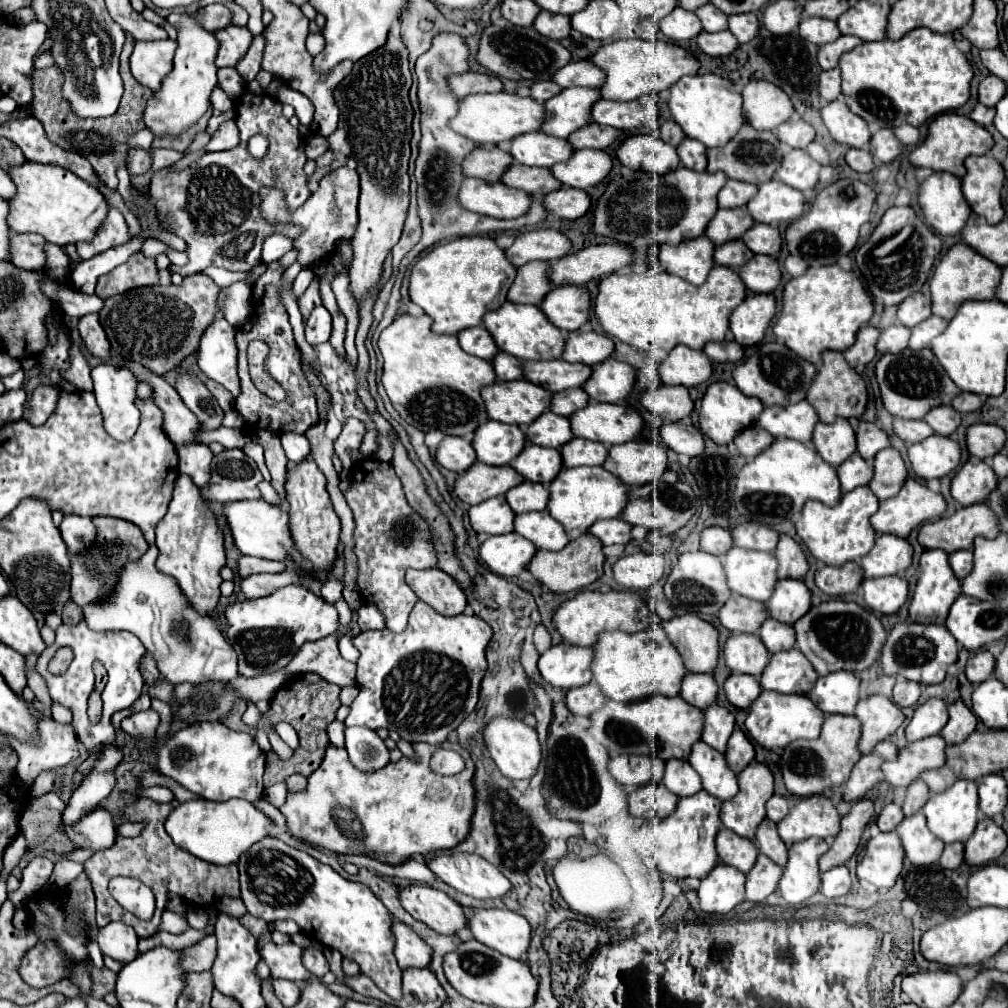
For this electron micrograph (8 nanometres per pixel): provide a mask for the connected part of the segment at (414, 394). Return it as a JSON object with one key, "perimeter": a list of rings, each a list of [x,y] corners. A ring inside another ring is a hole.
{"perimeter":[[[401,314],[395,318],[395,322],[385,328],[379,336],[379,348],[383,354],[383,376],[381,382],[387,390],[387,396],[391,398],[395,410],[401,414],[401,418],[415,426],[421,428],[423,432],[429,430],[441,430],[443,434],[451,434],[451,436],[471,436],[479,424],[487,422],[487,410],[485,410],[485,402],[481,398],[481,388],[495,384],[497,376],[493,374],[493,368],[489,366],[487,360],[481,360],[477,356],[467,354],[461,346],[457,336],[439,336],[433,334],[431,330],[433,320],[423,314],[423,316],[411,316],[411,314]]]}

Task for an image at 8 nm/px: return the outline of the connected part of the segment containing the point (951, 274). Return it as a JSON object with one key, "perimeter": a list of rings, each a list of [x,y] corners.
{"perimeter":[[[955,244],[937,264],[931,280],[929,280],[929,290],[931,290],[931,300],[933,300],[933,314],[951,320],[953,314],[957,314],[959,306],[965,300],[991,300],[995,298],[995,290],[1001,282],[1001,270],[995,262],[979,254],[977,250],[971,250],[969,244]]]}

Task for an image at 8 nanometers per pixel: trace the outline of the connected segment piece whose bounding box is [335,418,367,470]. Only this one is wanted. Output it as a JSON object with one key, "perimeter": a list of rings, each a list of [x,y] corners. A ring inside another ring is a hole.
{"perimeter":[[[349,418],[349,420],[347,420],[347,424],[343,426],[341,436],[335,440],[335,452],[337,452],[337,454],[339,454],[339,458],[343,460],[345,470],[347,470],[347,468],[351,468],[351,464],[353,464],[353,460],[347,456],[347,452],[345,452],[345,450],[347,450],[347,448],[357,450],[357,448],[361,446],[361,442],[363,442],[365,432],[367,432],[367,428],[365,428],[365,424],[363,424],[361,420]]]}

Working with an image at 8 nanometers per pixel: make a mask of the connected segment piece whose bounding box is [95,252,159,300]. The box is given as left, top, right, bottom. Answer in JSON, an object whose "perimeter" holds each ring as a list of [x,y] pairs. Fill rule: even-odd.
{"perimeter":[[[137,252],[123,266],[117,266],[111,272],[103,274],[97,282],[95,294],[105,300],[105,298],[121,294],[125,290],[153,286],[153,284],[159,284],[155,260],[145,258],[141,252]]]}

